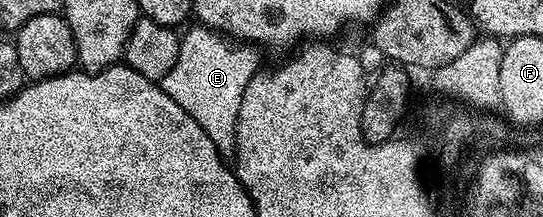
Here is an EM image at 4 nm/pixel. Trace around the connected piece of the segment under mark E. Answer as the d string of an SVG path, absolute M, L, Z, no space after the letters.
M194 26L182 33L177 62L173 70L165 74L161 86L205 134L209 134L213 146L217 146L219 155L224 158L234 157L235 135L237 134L237 110L241 110L241 94L245 86L260 71L258 47L247 42L228 38L221 32L206 26Z

